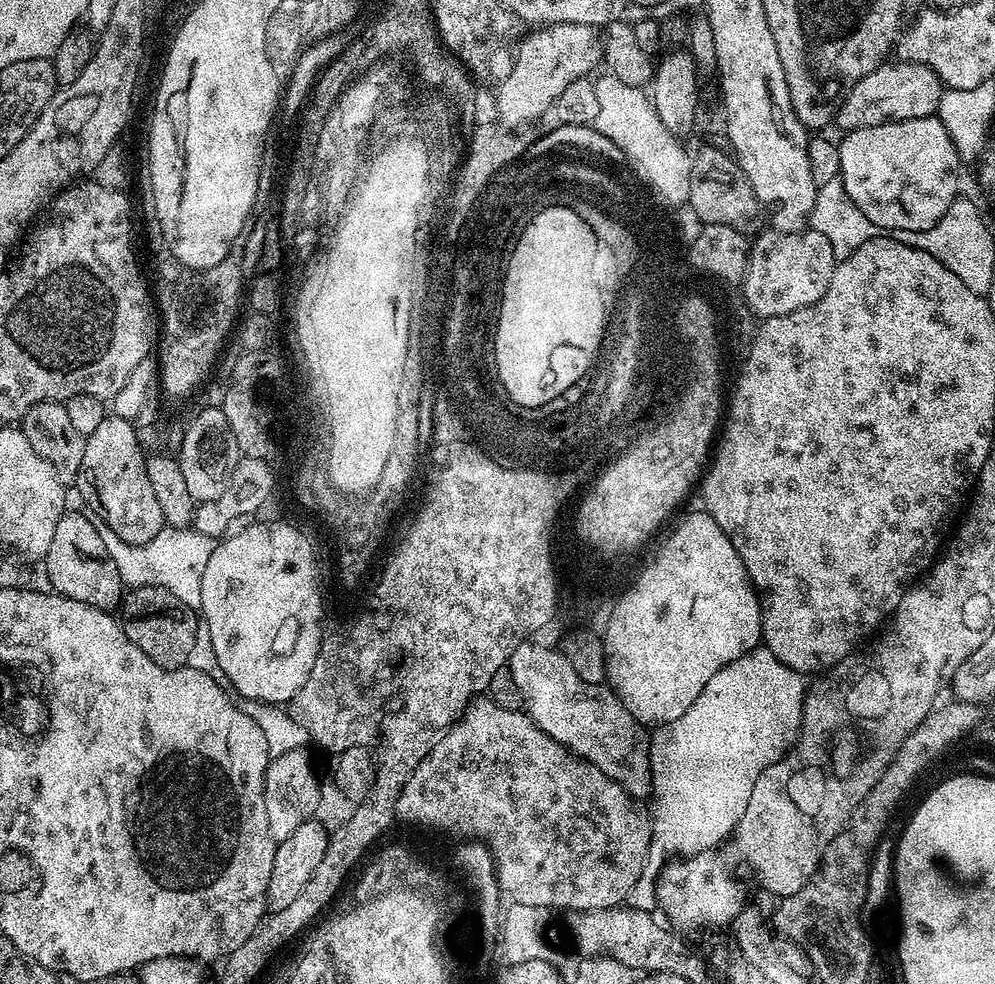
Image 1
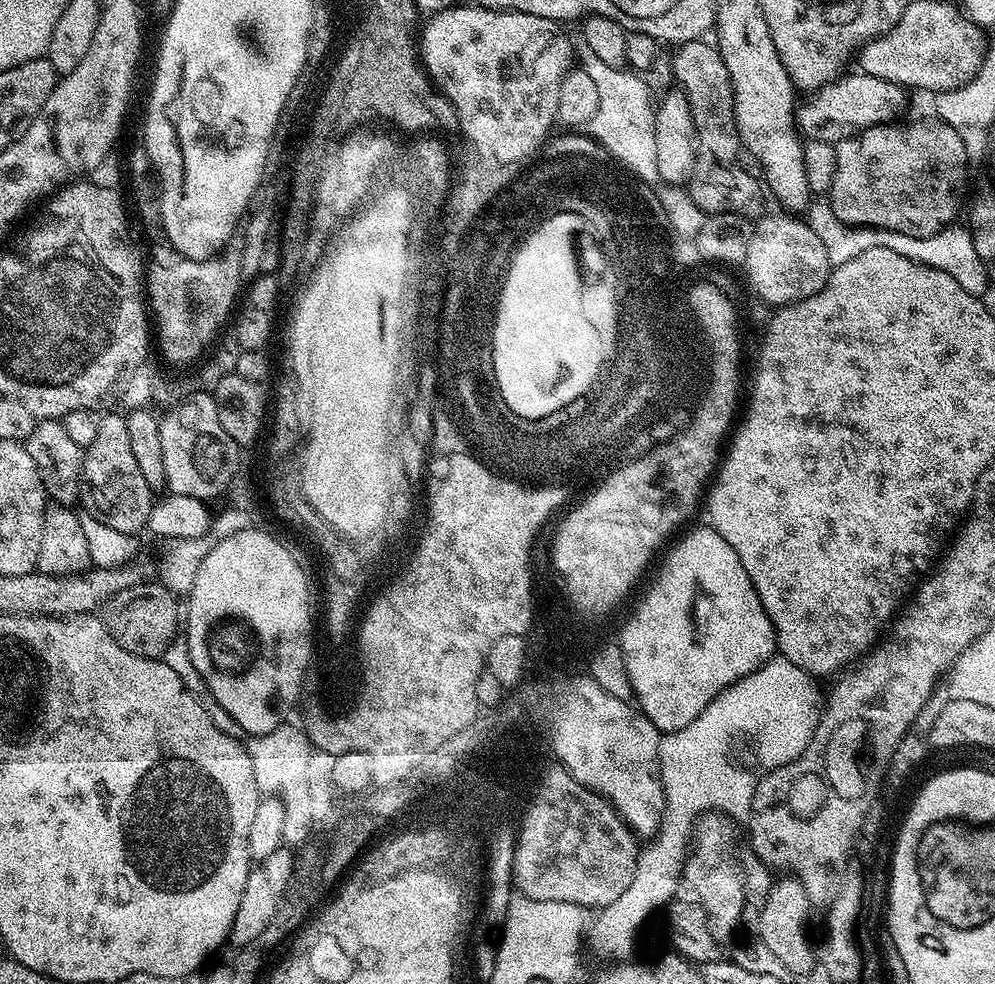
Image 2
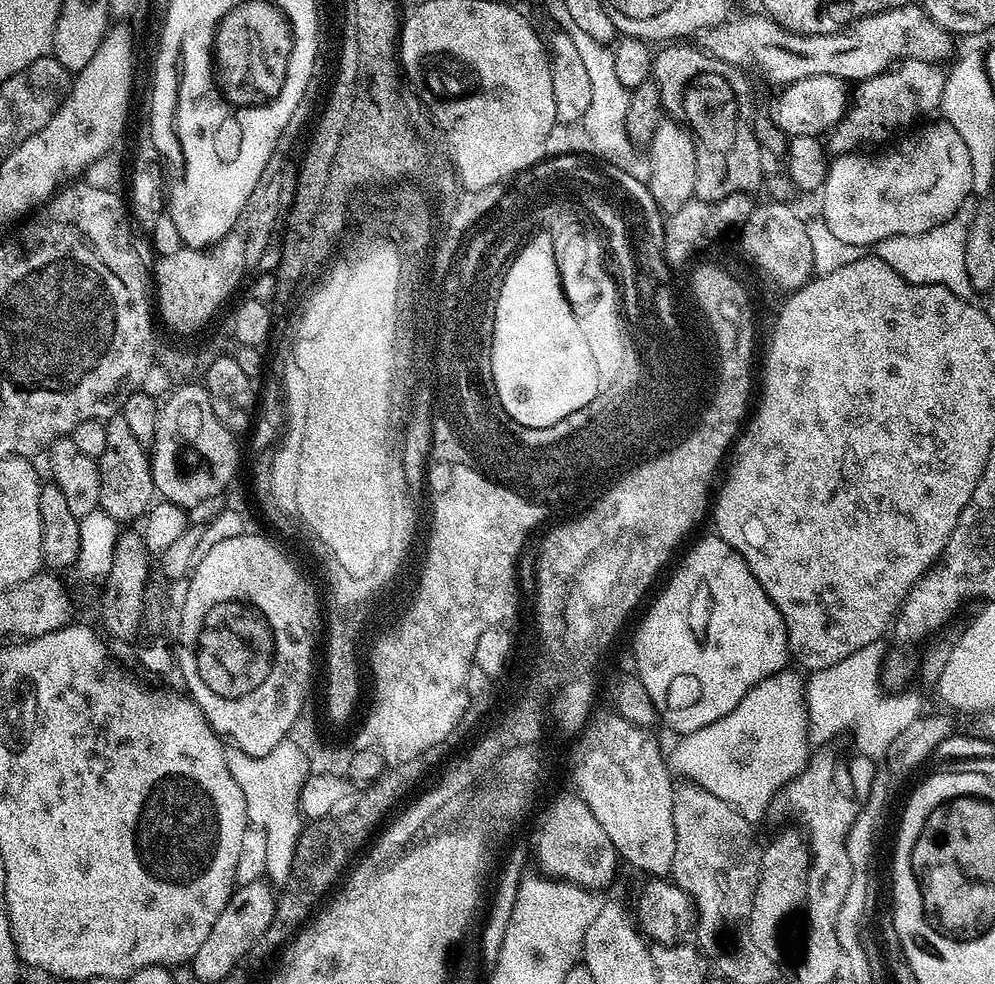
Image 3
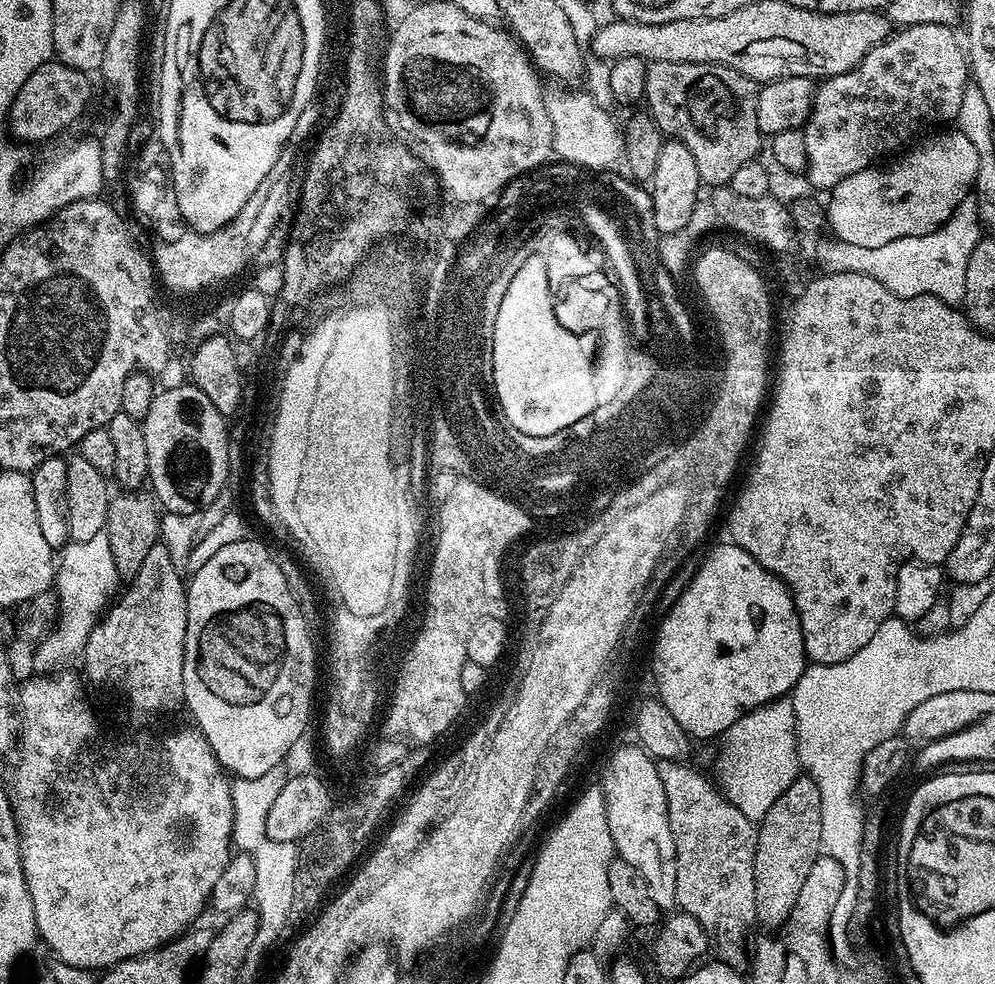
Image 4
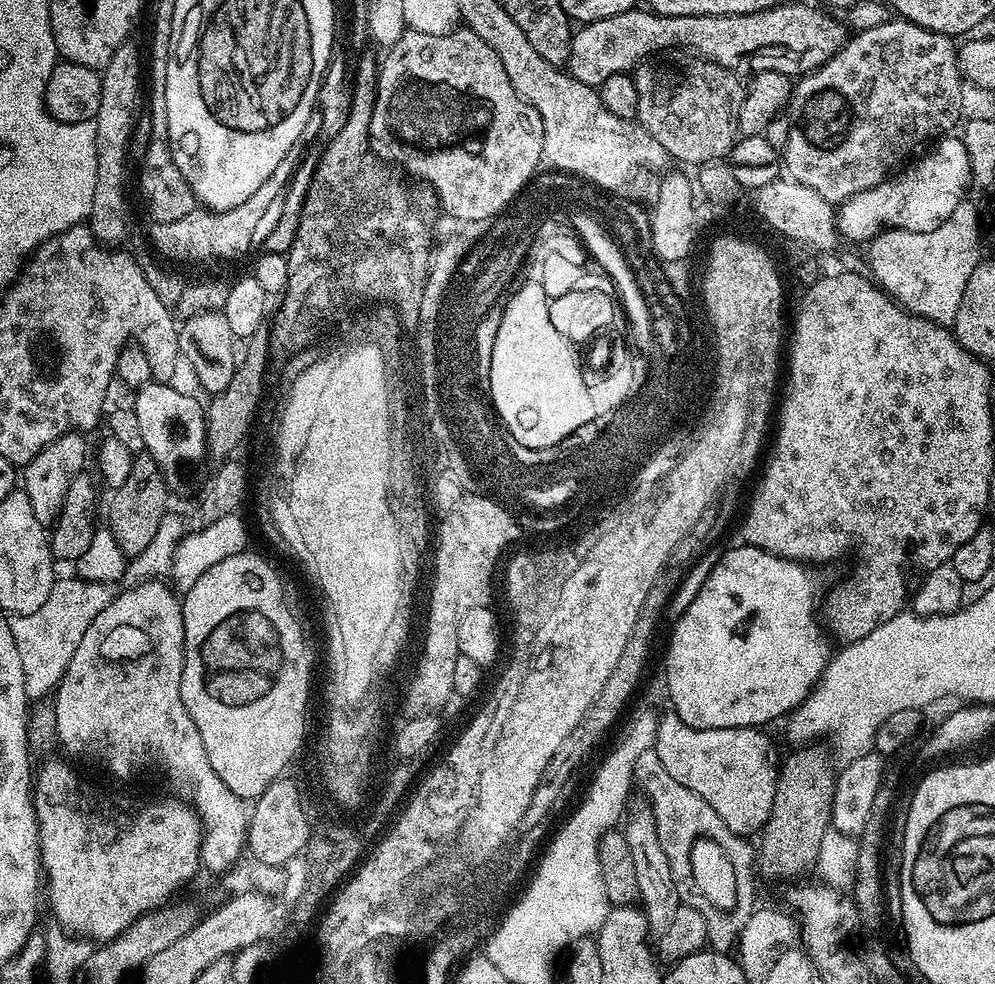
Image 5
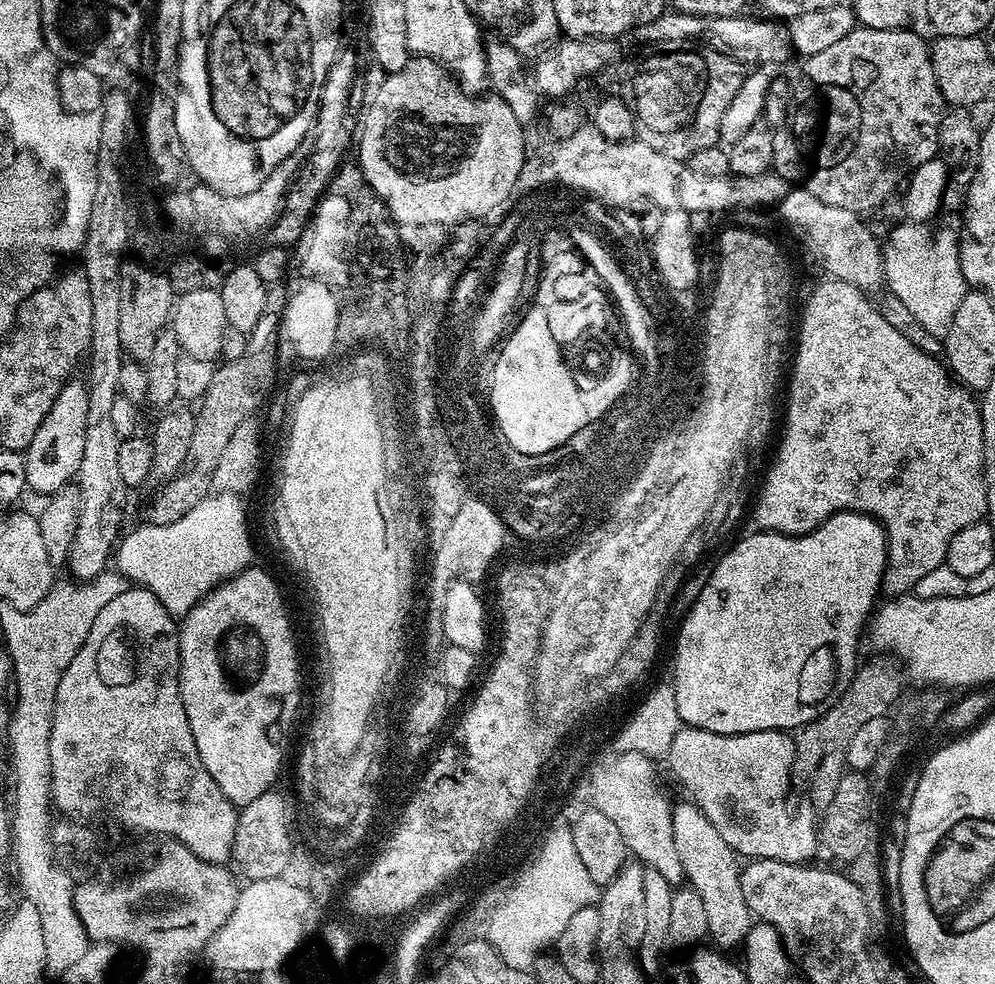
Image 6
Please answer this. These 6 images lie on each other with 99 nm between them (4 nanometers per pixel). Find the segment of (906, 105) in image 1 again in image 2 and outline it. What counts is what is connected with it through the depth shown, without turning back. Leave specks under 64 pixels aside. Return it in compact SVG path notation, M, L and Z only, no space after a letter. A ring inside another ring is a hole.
M857 71L856 76L848 75L841 75L840 79L822 86L815 94L805 99L808 100L805 104L803 101L797 107L796 127L799 128L801 137L837 145L841 140L857 136L865 128L886 124L899 117L896 115L904 108L904 85L886 82L861 71Z

